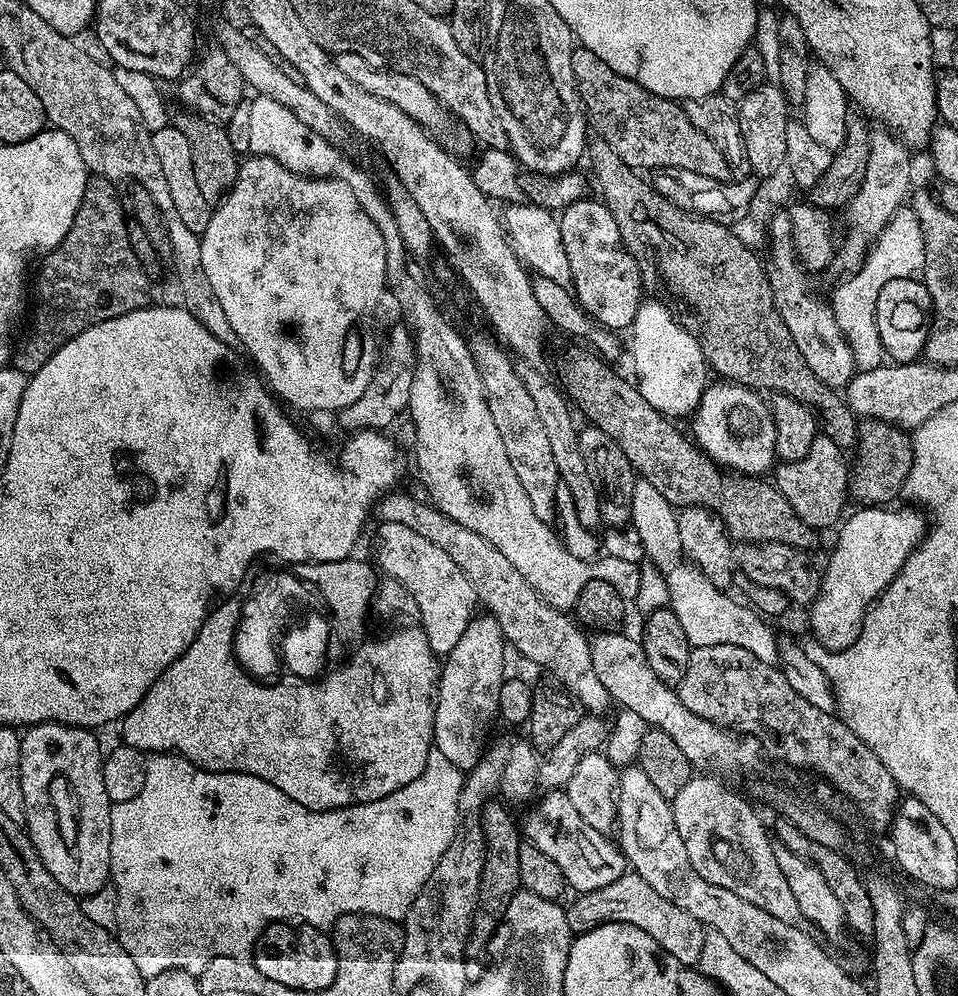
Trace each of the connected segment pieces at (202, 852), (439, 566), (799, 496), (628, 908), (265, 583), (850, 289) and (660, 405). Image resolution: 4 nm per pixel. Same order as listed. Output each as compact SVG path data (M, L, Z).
M432 751L428 756L426 766L422 770L422 774L418 774L418 778L414 778L414 782L410 782L406 786L402 786L402 790L398 790L394 794L390 794L381 800L374 802L366 802L365 804L351 804L348 808L334 808L330 812L311 812L306 806L302 806L298 802L294 802L286 794L282 794L282 790L278 790L278 786L274 786L270 782L266 782L257 776L251 776L249 772L207 772L204 768L199 768L197 764L190 763L185 756L175 754L156 754L147 761L148 769L146 770L146 786L142 786L142 794L138 794L138 798L134 798L130 802L122 802L121 804L113 804L112 813L110 814L110 834L112 841L110 842L110 884L116 890L116 905L118 906L118 918L116 919L115 935L118 937L120 944L130 954L130 958L134 958L134 966L138 966L138 970L145 978L151 978L162 974L166 970L182 970L198 974L206 966L206 962L210 962L210 958L218 958L219 956L229 956L230 958L238 958L239 956L248 958L255 953L256 942L261 934L265 932L272 924L281 922L296 921L301 924L308 924L311 928L328 930L335 925L337 920L343 916L359 914L361 916L377 916L383 920L391 920L393 922L403 921L408 911L412 909L414 898L422 890L422 886L426 886L426 882L430 878L430 874L434 874L434 870L438 866L438 862L442 858L442 854L446 854L446 850L450 846L450 838L454 838L456 827L459 826L462 819L462 810L458 806L458 798L462 794L462 786L464 785L465 773L454 766L453 763L437 751Z
M390 522L381 523L379 527L374 552L380 557L384 567L388 568L392 575L400 577L420 601L432 647L445 658L454 649L456 640L462 638L470 614L477 611L476 591L470 586L466 574L462 574L462 570L454 566L454 562L447 554L438 550L434 542L422 538L422 534L414 534L410 526Z
M817 434L804 458L775 465L774 483L777 490L782 498L786 498L786 502L790 502L790 506L794 506L794 514L798 514L798 518L802 518L808 528L828 528L845 515L844 503L850 500L850 460L844 456L847 456L845 449L839 448L829 436Z
M625 874L618 878L618 882L610 882L610 886L579 893L575 898L577 900L566 908L573 933L589 932L609 922L650 926L652 937L660 941L661 948L668 955L678 958L678 962L683 964L699 965L706 931L704 925L698 922L698 918L686 914L686 910L674 906L674 902L666 902L666 898L662 898L662 894L652 889L642 877Z
M272 572L259 578L252 588L252 594L241 607L241 615L233 631L233 652L236 660L254 678L264 680L273 677L270 675L280 668L278 641L291 622L304 612L302 610L311 602L312 596L314 600L316 594L307 580L288 572Z
M910 206L900 208L868 250L863 264L855 272L845 275L844 281L830 296L832 313L838 322L838 330L846 338L856 367L867 364L868 340L872 340L872 324L876 321L880 286L892 276L916 274L925 268L925 248L920 222Z
M654 298L650 299L652 300L641 301L639 310L635 314L635 321L630 329L630 335L632 335L630 350L636 374L634 380L646 402L650 406L654 406L664 416L677 418L676 416L686 415L685 417L687 417L700 404L701 395L708 385L708 378L706 378L708 367L697 340L676 320L675 313L663 301Z

